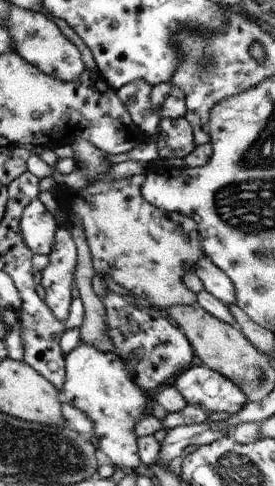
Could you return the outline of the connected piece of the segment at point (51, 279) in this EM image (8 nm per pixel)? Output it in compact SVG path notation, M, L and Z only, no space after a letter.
M57 227L48 255L47 265L40 271L39 284L45 292L43 303L49 311L64 322L72 300L73 272L76 266L75 244L64 227Z

